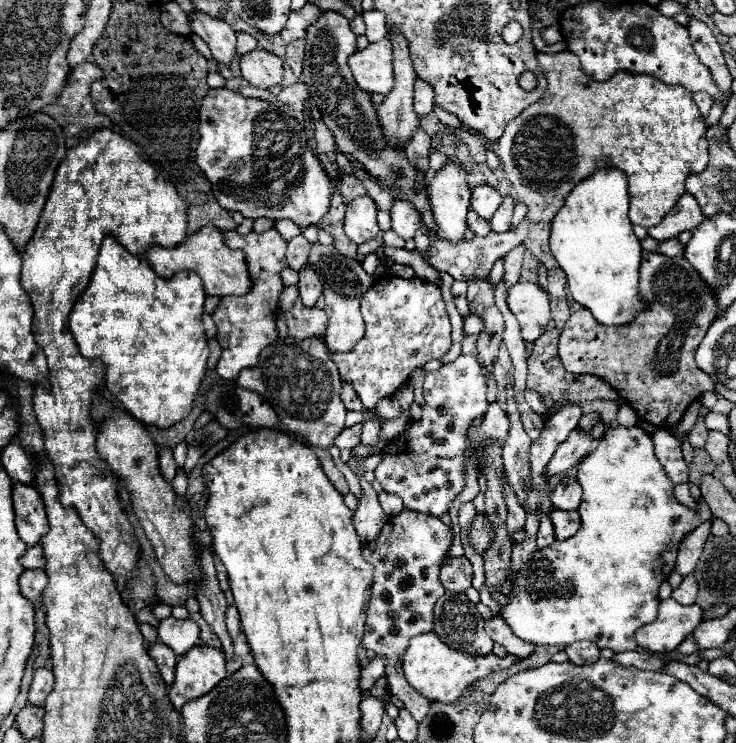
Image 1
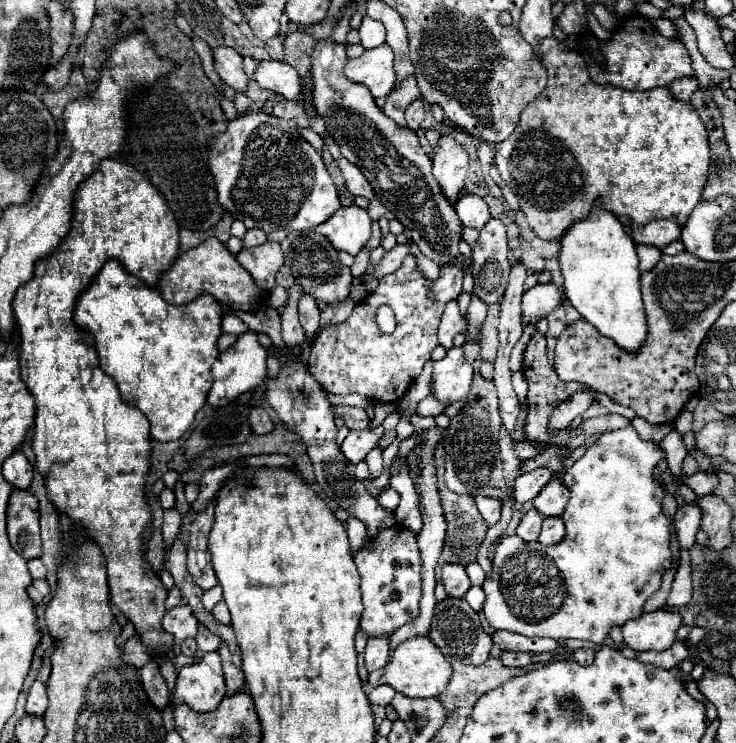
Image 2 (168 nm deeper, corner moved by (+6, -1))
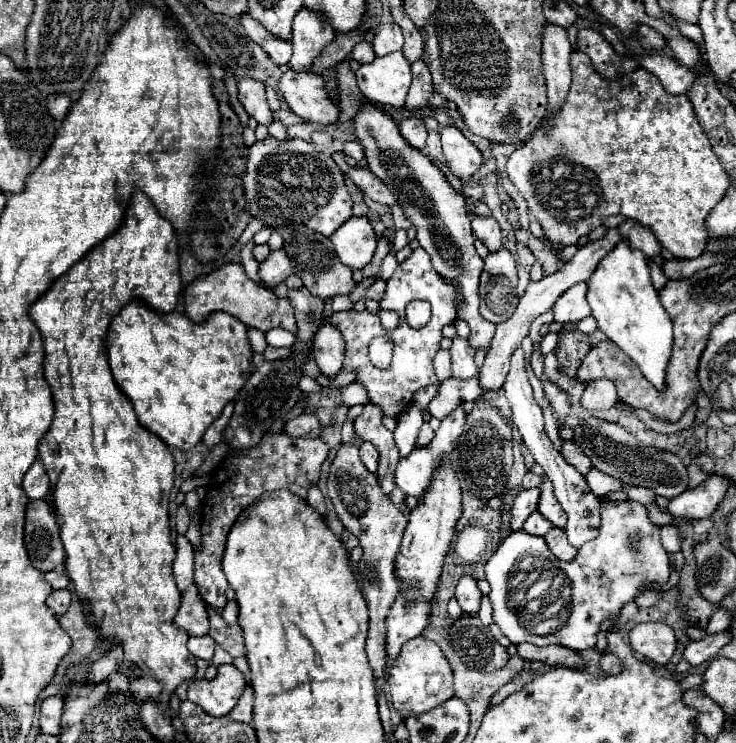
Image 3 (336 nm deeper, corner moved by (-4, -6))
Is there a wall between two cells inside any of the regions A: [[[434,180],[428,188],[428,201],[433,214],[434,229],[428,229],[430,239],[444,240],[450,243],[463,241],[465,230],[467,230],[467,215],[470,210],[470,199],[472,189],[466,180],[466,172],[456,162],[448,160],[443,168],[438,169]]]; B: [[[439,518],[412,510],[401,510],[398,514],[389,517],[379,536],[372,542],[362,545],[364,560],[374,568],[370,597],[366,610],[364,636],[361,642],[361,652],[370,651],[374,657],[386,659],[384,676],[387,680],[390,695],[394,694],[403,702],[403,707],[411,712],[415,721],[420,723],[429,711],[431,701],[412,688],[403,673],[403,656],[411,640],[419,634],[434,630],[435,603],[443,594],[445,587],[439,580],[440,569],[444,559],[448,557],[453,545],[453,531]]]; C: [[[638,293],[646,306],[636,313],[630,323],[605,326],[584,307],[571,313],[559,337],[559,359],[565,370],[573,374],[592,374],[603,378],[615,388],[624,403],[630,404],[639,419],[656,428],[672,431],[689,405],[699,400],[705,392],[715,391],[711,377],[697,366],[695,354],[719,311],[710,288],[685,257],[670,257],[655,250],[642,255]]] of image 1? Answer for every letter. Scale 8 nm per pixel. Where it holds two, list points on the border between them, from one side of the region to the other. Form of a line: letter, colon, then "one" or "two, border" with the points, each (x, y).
A: one
B: one
C: one

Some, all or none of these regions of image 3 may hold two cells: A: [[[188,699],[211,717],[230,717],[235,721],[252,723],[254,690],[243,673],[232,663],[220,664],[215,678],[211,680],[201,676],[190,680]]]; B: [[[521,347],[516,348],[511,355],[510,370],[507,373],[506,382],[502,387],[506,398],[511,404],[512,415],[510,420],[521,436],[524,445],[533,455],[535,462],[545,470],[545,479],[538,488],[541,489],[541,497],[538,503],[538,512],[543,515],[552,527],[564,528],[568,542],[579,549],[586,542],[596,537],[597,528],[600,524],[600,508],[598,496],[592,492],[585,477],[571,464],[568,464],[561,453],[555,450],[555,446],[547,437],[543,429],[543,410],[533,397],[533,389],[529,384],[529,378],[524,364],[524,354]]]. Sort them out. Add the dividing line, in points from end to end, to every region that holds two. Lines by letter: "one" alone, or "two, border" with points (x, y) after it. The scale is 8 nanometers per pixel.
A: two, border (247, 681), (238, 699), (228, 716)
B: two, border (545, 478), (551, 483), (554, 496), (566, 514), (567, 518), (564, 527)

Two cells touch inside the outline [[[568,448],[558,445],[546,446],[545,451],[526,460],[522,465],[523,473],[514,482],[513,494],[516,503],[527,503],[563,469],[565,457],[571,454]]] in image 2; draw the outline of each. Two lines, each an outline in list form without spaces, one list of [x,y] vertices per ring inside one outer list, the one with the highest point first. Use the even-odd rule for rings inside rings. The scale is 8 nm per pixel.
[[[558,445],[546,446],[545,451],[540,453],[540,455],[523,463],[523,473],[529,473],[529,471],[545,467],[556,475],[563,469],[563,461],[571,452],[568,448],[561,448]]]
[[[542,467],[529,471],[529,473],[518,474],[514,482],[513,494],[516,503],[527,503],[539,494],[539,491],[555,477],[549,469]]]

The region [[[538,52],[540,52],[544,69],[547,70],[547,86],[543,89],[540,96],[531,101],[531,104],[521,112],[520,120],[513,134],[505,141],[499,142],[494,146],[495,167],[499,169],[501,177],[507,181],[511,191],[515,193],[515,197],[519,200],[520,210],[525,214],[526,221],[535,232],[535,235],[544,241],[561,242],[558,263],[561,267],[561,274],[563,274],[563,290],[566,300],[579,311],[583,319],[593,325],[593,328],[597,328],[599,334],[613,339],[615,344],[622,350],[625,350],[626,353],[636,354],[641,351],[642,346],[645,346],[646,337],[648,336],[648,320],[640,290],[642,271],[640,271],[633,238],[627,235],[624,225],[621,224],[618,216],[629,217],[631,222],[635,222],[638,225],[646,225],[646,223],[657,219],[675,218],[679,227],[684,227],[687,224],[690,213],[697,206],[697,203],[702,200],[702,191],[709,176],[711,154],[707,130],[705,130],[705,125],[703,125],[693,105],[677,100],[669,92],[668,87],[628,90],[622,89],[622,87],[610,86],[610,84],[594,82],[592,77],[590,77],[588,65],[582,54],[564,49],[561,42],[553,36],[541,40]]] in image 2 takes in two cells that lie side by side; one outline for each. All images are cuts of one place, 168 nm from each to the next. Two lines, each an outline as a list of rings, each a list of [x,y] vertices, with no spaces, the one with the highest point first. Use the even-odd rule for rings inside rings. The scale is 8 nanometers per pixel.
[[[549,36],[546,39],[542,39],[541,44],[538,46],[538,52],[540,52],[544,69],[547,70],[547,86],[543,89],[540,96],[531,101],[531,104],[521,112],[520,120],[513,134],[505,141],[499,142],[494,146],[495,167],[499,169],[501,177],[507,181],[511,191],[515,193],[515,197],[519,200],[520,210],[525,214],[526,221],[535,232],[535,235],[544,241],[560,241],[570,226],[573,226],[577,221],[582,221],[582,219],[585,219],[592,213],[592,209],[594,209],[595,203],[598,201],[606,211],[616,216],[629,217],[631,222],[635,222],[638,225],[646,225],[646,223],[657,219],[675,218],[679,227],[684,227],[687,224],[690,213],[697,206],[697,203],[702,200],[702,191],[709,176],[711,163],[707,130],[705,130],[705,125],[703,125],[693,105],[677,100],[669,92],[668,87],[628,90],[622,89],[622,87],[610,86],[610,84],[594,82],[592,77],[590,77],[588,65],[582,54],[564,49],[556,37]]]
[[[598,201],[589,216],[582,221],[575,222],[566,230],[560,242],[561,251],[558,263],[561,267],[561,274],[563,274],[563,290],[566,300],[579,311],[583,319],[593,325],[593,328],[597,328],[599,334],[613,339],[615,344],[626,353],[639,353],[642,346],[645,346],[648,336],[648,320],[640,290],[642,271],[640,271],[633,238],[627,235],[618,216],[603,209]]]

